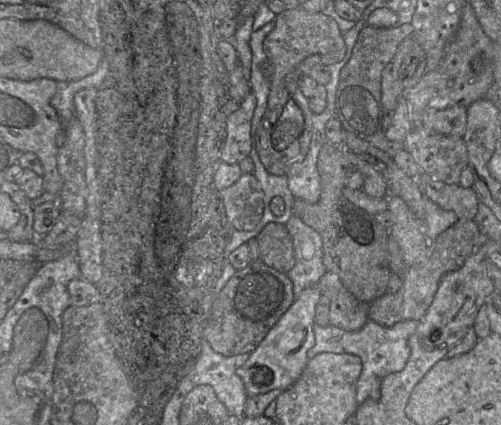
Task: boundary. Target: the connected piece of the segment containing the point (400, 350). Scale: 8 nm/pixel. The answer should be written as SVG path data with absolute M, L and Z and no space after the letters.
M361 315L356 326L349 328L312 321L303 341L303 351L333 351L359 356L362 370L356 384L356 402L361 403L367 398L380 398L380 379L405 355L408 340L415 333L416 327L414 319L405 317L367 318Z

